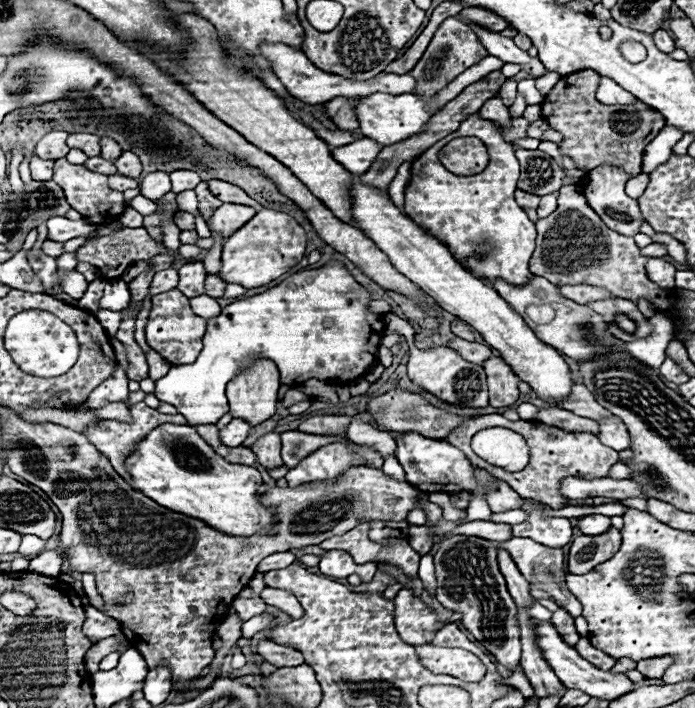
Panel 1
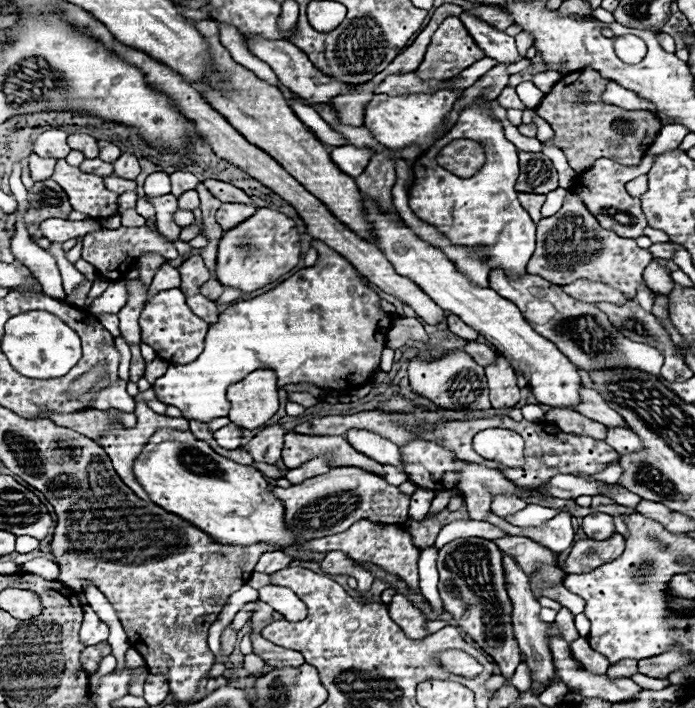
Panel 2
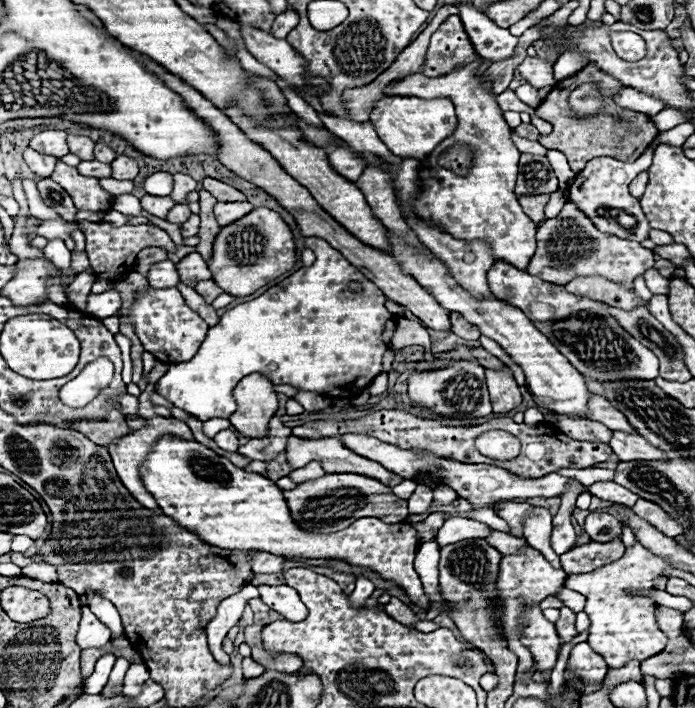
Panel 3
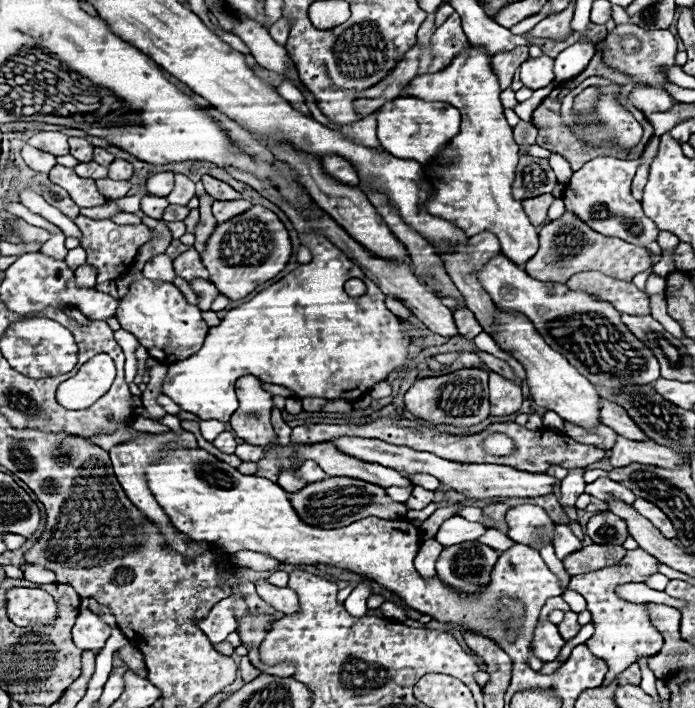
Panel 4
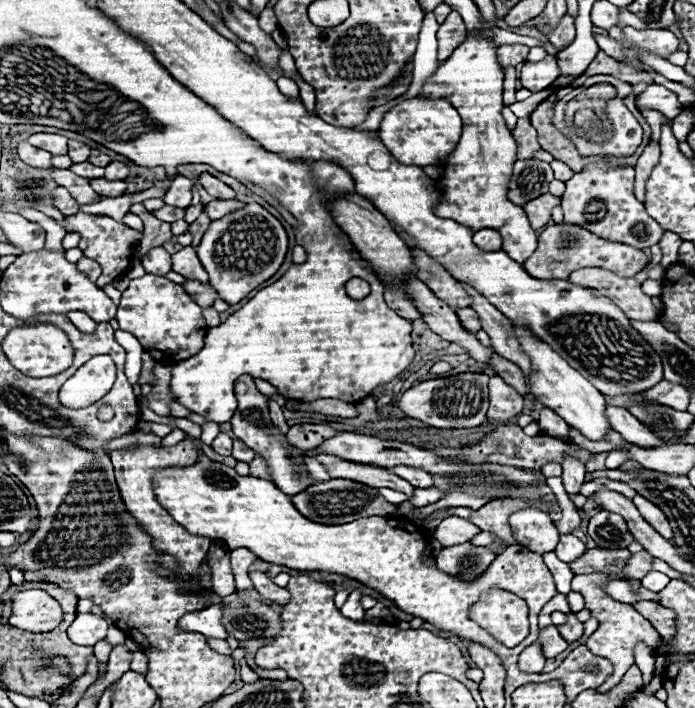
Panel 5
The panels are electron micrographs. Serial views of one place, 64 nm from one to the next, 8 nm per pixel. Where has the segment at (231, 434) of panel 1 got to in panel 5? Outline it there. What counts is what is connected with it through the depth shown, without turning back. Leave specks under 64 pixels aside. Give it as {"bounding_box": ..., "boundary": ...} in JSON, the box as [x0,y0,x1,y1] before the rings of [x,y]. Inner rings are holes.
{"bounding_box":[212,432,232,456],"boundary":[[[220,432],[220,434],[214,438],[212,448],[214,448],[218,454],[222,454],[222,456],[230,456],[230,454],[232,454],[232,438],[230,438],[228,434]]]}

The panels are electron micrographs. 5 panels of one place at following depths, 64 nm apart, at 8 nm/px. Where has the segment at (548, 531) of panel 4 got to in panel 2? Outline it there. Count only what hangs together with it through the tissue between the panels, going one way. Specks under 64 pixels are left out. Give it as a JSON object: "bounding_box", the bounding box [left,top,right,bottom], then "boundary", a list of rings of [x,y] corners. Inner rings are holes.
{"bounding_box":[492,496,528,518],"boundary":[[[498,496],[496,500],[492,500],[492,512],[496,516],[502,516],[502,518],[512,516],[512,514],[524,510],[526,506],[528,504],[524,500],[520,500],[518,496]]]}

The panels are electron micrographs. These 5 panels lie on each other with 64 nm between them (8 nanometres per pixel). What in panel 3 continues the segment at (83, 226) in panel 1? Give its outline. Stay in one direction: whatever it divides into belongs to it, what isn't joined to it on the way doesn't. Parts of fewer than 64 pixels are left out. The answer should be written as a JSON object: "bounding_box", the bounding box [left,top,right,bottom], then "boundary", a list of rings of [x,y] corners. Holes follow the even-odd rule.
{"bounding_box":[34,220,80,241],"boundary":[[[45,220],[34,228],[34,236],[42,236],[48,240],[61,238],[65,241],[70,237],[70,232],[75,229],[80,229],[77,222],[63,223],[56,220]]]}

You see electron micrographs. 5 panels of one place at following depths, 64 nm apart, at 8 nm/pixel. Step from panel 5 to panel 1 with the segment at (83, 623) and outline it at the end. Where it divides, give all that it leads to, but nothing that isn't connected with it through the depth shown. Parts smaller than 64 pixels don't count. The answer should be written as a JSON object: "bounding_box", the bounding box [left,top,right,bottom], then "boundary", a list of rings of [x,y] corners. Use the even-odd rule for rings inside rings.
{"bounding_box":[82,606,118,642],"boundary":[[[86,606],[86,620],[82,624],[82,632],[88,640],[98,642],[102,638],[110,638],[114,636],[116,630],[118,630],[118,622],[114,622],[114,618],[104,616],[92,606]]]}

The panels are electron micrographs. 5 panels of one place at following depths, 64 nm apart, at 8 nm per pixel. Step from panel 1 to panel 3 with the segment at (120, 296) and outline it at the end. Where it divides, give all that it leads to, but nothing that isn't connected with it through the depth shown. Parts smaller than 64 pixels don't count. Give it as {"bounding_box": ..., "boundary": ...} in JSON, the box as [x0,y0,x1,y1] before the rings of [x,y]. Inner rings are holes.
{"bounding_box":[84,288,122,320],"boundary":[[[112,288],[112,290],[102,292],[102,294],[88,294],[84,314],[102,320],[102,318],[108,318],[108,316],[118,314],[120,306],[122,306],[120,294],[118,294],[116,288]]]}

